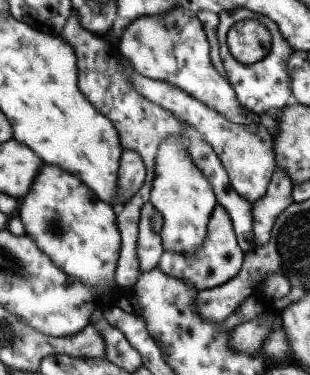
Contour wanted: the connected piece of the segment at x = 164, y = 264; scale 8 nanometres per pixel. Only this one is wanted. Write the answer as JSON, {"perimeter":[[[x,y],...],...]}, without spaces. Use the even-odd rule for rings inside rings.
{"perimeter":[[[217,204],[208,219],[206,236],[200,248],[193,254],[163,251],[156,267],[160,272],[176,278],[192,288],[209,289],[228,282],[238,274],[243,261],[243,253],[243,249],[236,240],[228,213]]]}

